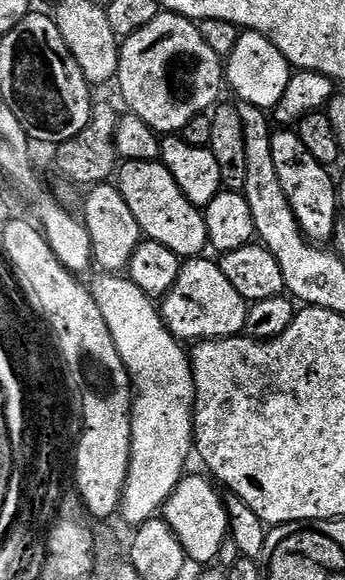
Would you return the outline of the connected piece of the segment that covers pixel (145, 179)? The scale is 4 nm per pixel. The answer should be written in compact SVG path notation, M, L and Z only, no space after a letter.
M132 159L123 162L116 171L116 186L124 197L124 201L128 201L128 209L132 209L132 217L136 217L142 234L147 240L164 245L172 253L183 257L198 257L205 252L202 250L207 250L205 214L199 208L194 207L192 201L188 201L188 197L184 197L184 193L180 193L180 185L176 185L172 173L168 173L168 169L161 161Z

